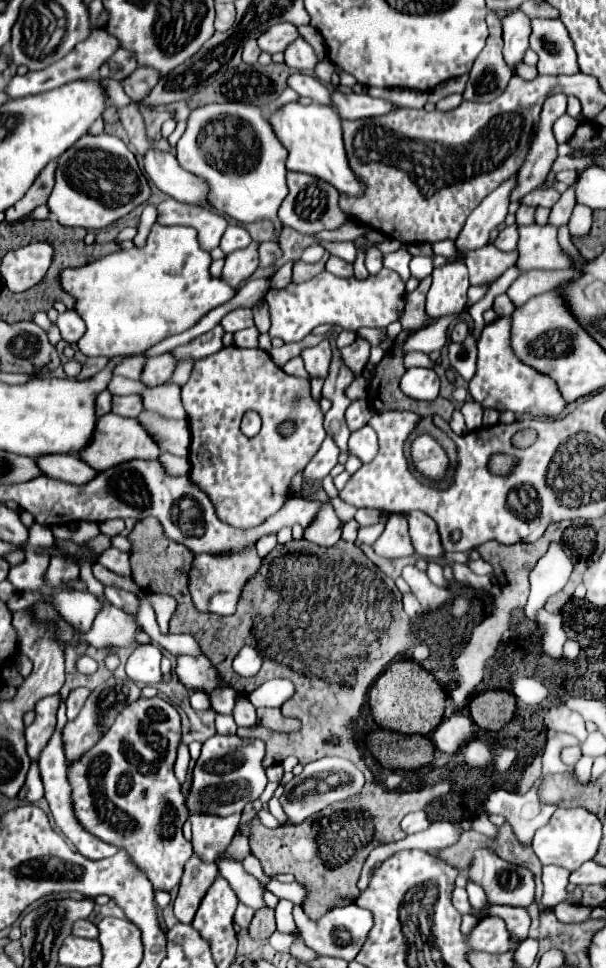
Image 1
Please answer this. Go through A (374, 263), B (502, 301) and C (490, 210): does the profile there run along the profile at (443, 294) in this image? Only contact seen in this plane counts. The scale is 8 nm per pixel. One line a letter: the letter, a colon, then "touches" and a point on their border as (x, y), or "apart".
A: apart
B: apart
C: touches (455, 261)

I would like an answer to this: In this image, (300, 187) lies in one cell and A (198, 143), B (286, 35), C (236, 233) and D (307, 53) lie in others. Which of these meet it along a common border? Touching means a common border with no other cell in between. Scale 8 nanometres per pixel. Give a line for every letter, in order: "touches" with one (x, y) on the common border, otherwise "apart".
A: touches (282, 200)
B: apart
C: apart
D: apart

